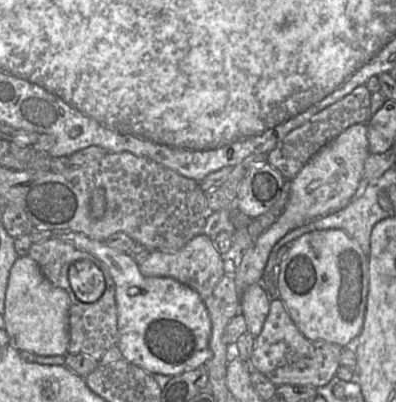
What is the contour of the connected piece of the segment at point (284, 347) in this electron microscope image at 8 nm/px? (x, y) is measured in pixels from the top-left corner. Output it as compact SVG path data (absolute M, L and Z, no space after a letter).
M273 296L261 333L254 338L249 359L252 370L265 375L275 386L283 384L324 386L336 375L343 348L325 341L311 341L297 328L285 304Z

